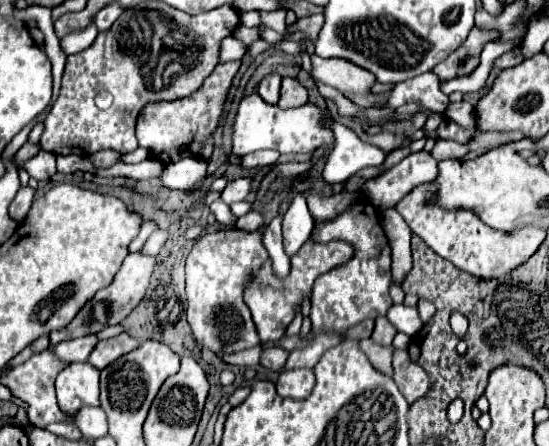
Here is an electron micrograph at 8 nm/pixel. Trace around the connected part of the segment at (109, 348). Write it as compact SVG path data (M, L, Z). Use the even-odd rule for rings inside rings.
M122 332L120 336L114 336L114 338L108 338L108 340L100 340L94 348L94 352L90 354L88 362L98 368L98 370L104 370L108 364L112 364L114 360L118 360L120 356L136 350L140 346L140 342L136 338L132 338L130 334Z

